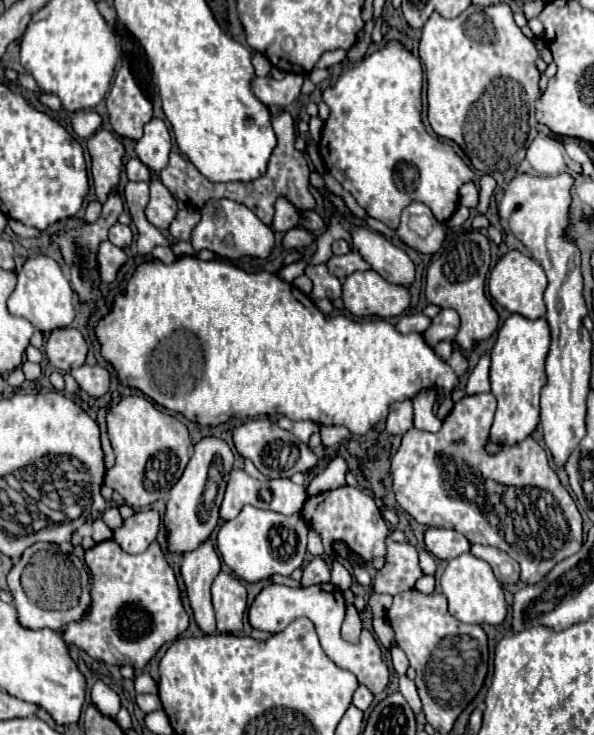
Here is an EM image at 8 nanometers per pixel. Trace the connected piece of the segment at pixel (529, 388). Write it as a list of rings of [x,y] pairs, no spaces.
[[[513,313],[497,333],[491,351],[491,393],[497,397],[497,413],[491,427],[489,451],[497,453],[501,447],[495,443],[507,439],[509,443],[523,441],[533,433],[539,423],[539,395],[547,383],[545,357],[549,351],[549,323],[547,319],[527,319]]]

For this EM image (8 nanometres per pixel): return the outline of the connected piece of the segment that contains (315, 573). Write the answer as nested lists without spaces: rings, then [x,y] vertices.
[[[321,557],[311,559],[311,563],[303,569],[301,585],[303,587],[311,587],[311,585],[327,583],[327,581],[329,581],[329,565],[325,563],[325,559],[321,559]]]

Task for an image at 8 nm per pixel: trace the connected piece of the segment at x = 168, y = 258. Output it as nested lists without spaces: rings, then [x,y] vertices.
[[[155,247],[151,251],[151,257],[157,259],[157,261],[161,261],[161,263],[165,263],[165,265],[169,265],[169,263],[175,261],[175,253],[169,247]]]

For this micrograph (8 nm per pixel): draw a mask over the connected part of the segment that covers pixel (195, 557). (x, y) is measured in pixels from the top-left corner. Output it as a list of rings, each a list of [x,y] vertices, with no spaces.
[[[211,539],[203,541],[197,549],[183,553],[181,577],[187,587],[195,621],[205,633],[215,633],[211,583],[219,575],[219,571],[221,571],[221,561]]]

